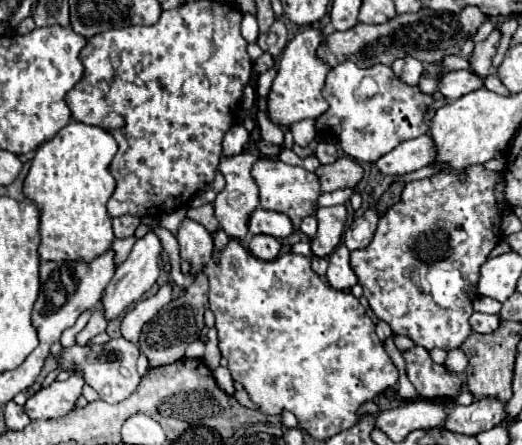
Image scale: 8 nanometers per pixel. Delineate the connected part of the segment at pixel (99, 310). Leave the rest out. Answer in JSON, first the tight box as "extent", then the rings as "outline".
{"extent":[76,299,108,345],"outline":[[[100,299],[100,303],[96,305],[96,313],[90,317],[88,325],[76,335],[76,345],[86,345],[94,335],[104,333],[106,325],[108,325],[108,321],[104,317],[104,305],[102,305],[102,299]]]}

